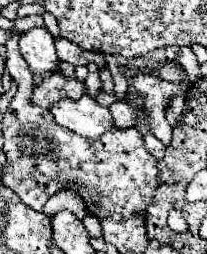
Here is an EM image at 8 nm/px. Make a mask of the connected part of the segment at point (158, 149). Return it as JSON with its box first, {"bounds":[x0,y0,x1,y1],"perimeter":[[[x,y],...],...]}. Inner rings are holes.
{"bounds":[143,135,165,159],"perimeter":[[[145,135],[143,137],[145,139],[145,145],[147,145],[147,149],[149,149],[149,153],[155,157],[155,159],[161,159],[163,155],[165,155],[165,145],[155,137],[155,135]]]}

